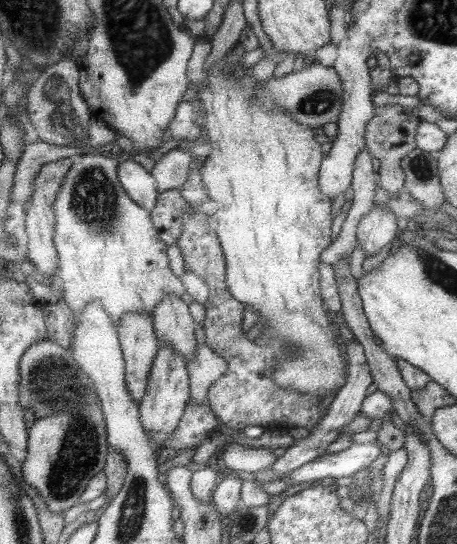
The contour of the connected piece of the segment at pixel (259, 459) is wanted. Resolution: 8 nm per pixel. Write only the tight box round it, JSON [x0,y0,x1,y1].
[220,443,275,474]

